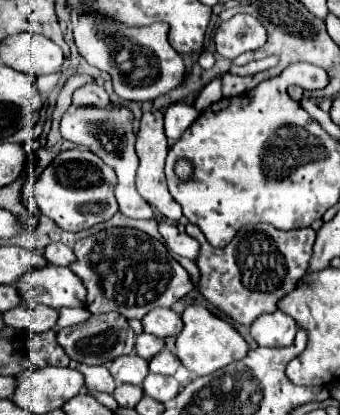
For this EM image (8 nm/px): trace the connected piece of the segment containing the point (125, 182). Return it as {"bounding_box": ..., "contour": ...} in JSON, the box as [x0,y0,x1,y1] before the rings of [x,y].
{"bounding_box":[60,105,154,219],"contour":[[[108,105],[108,107],[72,107],[70,111],[66,111],[66,115],[62,115],[60,133],[66,141],[80,145],[80,147],[88,147],[92,153],[96,153],[106,165],[110,165],[116,171],[118,185],[114,189],[114,195],[118,199],[120,213],[124,213],[126,217],[134,217],[134,219],[152,219],[154,217],[152,207],[138,195],[136,185],[134,185],[138,159],[134,153],[136,135],[134,135],[132,121],[134,121],[134,113],[128,107],[114,107],[114,105]]]}

